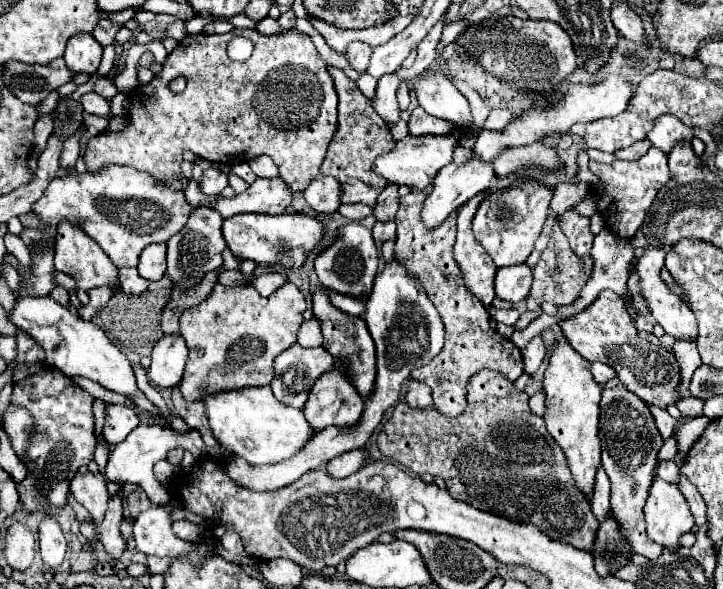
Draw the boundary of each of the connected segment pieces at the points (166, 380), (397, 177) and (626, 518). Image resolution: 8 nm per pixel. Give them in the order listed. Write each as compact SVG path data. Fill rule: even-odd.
M164 335L152 351L152 365L148 367L148 377L158 387L176 387L184 375L186 359L190 349L182 335Z
M426 135L426 137L404 137L396 143L394 151L378 157L374 161L374 171L382 175L388 183L396 185L408 185L410 189L428 189L434 181L434 175L438 175L438 169L442 169L446 163L452 161L454 149L458 147L458 139L454 135L446 137L436 137L436 135Z
M624 385L612 389L602 389L600 401L600 439L602 439L602 469L612 483L612 517L618 523L618 529L634 553L644 555L646 559L658 559L662 547L648 539L646 521L644 521L644 503L648 489L652 485L652 473L656 471L658 451L662 447L662 437L654 425L654 419L642 399L630 393Z

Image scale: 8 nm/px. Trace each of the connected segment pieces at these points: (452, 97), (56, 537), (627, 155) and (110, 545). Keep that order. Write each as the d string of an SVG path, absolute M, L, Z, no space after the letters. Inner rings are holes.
M422 73L416 83L420 107L434 117L456 123L458 127L472 125L472 111L468 99L442 73L436 73L430 79L424 79L424 75L426 73Z
M44 513L44 519L38 527L38 539L40 539L40 555L42 561L54 571L62 565L64 553L66 553L66 539L60 529L60 523L54 515Z
M642 139L642 141L638 141L638 143L634 143L634 145L626 147L626 149L614 151L614 157L616 157L616 159L638 159L638 157L642 157L650 147L652 147L652 143L650 143L648 139Z
M120 485L120 491L110 497L106 517L102 525L98 527L100 541L104 543L104 549L114 557L114 561L124 553L126 541L120 537L120 521L122 521L122 497L124 497L124 485Z

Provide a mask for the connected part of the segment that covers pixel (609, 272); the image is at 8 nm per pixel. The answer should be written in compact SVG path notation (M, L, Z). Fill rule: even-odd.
M604 229L602 233L598 233L598 235L594 237L594 247L592 247L590 253L592 253L592 257L594 257L594 271L592 271L592 277L590 277L590 281L586 283L586 287L582 289L578 301L574 301L572 305L558 307L558 311L562 313L562 321L568 319L568 317L572 317L572 315L576 315L576 313L580 313L580 311L584 311L584 307L588 307L590 303L594 303L594 299L596 299L596 297L600 295L600 291L604 291L604 289L612 289L614 293L618 293L620 297L624 297L630 315L636 317L636 311L630 307L628 295L626 295L626 281L628 281L628 277L630 277L630 263L632 263L632 259L634 259L634 247L630 240L619 238L612 231Z

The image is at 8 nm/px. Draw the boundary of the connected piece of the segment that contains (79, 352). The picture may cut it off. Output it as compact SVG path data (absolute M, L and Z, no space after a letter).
M26 297L26 299L16 299L12 311L6 313L10 323L30 335L46 353L46 363L50 367L60 369L68 377L88 377L96 383L100 383L104 389L130 395L132 401L140 407L146 409L154 415L160 415L158 409L144 397L144 393L136 387L136 377L132 371L130 361L126 355L106 337L106 333L94 325L92 321L84 321L78 315L72 315L66 307L58 305L54 299L46 297Z

